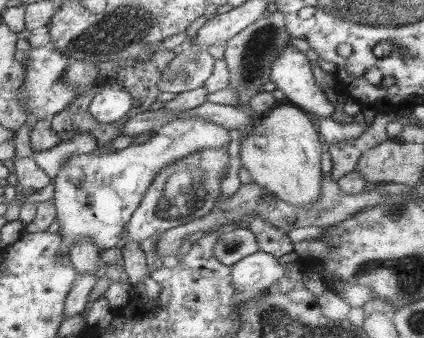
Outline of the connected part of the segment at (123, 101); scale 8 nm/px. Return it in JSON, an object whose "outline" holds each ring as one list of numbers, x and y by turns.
{"outline":[[100,87,94,90,90,114,102,124,112,124,122,117,126,118,125,114,130,110,130,105,132,100,124,94]]}

